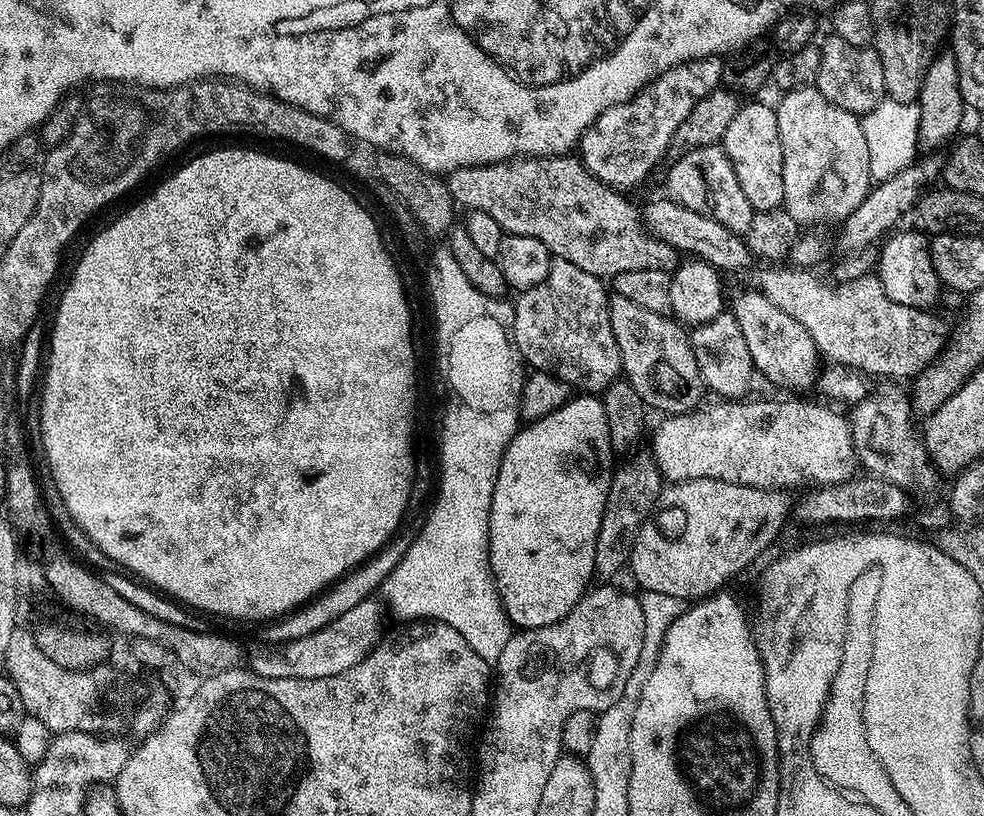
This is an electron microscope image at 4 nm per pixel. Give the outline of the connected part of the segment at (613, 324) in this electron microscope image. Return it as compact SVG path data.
M609 295L608 309L610 310L610 330L614 330L614 342L618 342L620 351L623 379L638 392L645 406L649 409L657 408L660 414L679 414L699 405L702 383L698 362L695 361L695 355L689 344L689 333L665 313L640 308L638 302L630 302L630 298L625 296Z

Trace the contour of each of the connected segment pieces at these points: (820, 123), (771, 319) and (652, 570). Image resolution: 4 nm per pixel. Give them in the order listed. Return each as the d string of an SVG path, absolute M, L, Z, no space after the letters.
M815 86L799 88L783 93L780 104L775 105L778 118L778 138L782 142L782 190L784 191L784 211L794 218L798 226L804 224L839 225L858 206L862 206L873 187L874 179L870 172L869 147L863 133L861 117L834 106L820 89Z
M759 290L752 292L740 292L736 297L731 297L730 313L737 320L741 327L742 335L746 338L746 345L750 350L750 357L753 358L753 366L760 376L764 375L766 379L774 384L781 384L784 388L793 388L793 393L804 394L808 387L817 383L818 377L822 371L822 355L816 348L815 342L806 329L802 327L789 314L784 314L778 306L764 297Z
M698 478L697 480L681 480L672 482L663 489L657 498L655 507L650 515L641 525L640 532L636 536L636 544L632 548L630 557L630 569L632 576L641 584L643 591L658 591L661 594L670 594L685 602L696 602L701 598L707 598L723 589L727 580L732 580L743 568L748 568L772 543L776 540L776 535L780 532L780 527L784 523L789 523L792 515L793 497L788 497L787 491L779 488L751 488L745 484L731 484L725 480L711 480L710 478Z

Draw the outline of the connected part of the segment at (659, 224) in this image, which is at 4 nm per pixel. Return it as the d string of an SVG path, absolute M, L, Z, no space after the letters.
M661 198L650 201L645 208L642 208L642 223L644 228L661 242L668 243L679 253L706 261L713 269L736 270L746 267L750 262L753 263L753 254L743 235L731 232L717 220L684 208L673 200Z

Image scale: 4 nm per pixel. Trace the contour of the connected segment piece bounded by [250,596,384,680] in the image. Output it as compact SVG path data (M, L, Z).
M375 597L358 602L353 609L346 610L341 617L328 623L320 631L301 639L287 641L283 645L270 648L268 652L258 653L250 664L251 671L259 676L270 678L310 678L333 677L351 666L357 665L369 655L383 637L383 603Z

